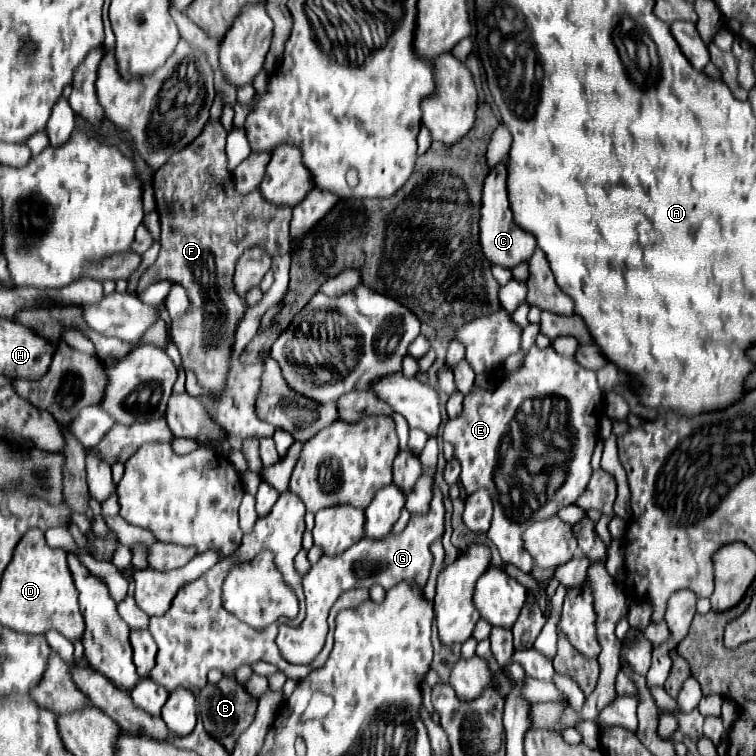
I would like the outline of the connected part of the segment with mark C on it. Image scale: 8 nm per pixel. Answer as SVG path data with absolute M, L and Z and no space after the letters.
M500 162L490 170L486 176L484 188L482 188L482 210L480 210L480 246L484 256L502 268L514 268L520 262L526 262L534 250L536 250L536 238L522 230L514 218L512 210L508 206L508 196L506 196L506 164Z

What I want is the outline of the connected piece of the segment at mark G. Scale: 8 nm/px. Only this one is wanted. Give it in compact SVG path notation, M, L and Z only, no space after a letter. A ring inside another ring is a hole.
M434 484L434 496L432 496L428 512L422 516L412 514L408 526L400 534L386 536L380 540L362 538L360 542L356 542L352 548L348 548L346 552L342 552L338 556L332 556L332 558L322 556L302 580L304 594L306 594L304 622L296 628L288 626L288 624L278 626L276 644L282 652L282 656L294 664L310 664L314 660L314 656L322 650L326 634L328 634L328 624L326 624L328 612L330 612L332 604L336 602L336 598L346 590L370 588L374 584L380 584L382 588L390 590L400 580L408 580L418 586L424 586L426 578L430 574L430 566L432 566L430 544L436 538L444 536L444 516L446 516L446 508L444 508L442 492Z

